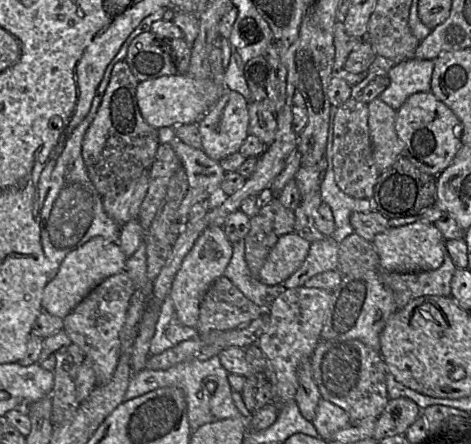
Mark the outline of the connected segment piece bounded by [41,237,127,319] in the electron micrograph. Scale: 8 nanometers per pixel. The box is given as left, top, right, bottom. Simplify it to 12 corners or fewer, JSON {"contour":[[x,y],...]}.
{"contour":[[93,237],[64,258],[42,309],[65,318],[124,271],[118,243]]}

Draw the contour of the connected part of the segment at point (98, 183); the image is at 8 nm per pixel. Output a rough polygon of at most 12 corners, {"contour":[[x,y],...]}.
{"contour":[[116,61],[82,142],[100,196],[149,170],[161,144],[139,80]]}

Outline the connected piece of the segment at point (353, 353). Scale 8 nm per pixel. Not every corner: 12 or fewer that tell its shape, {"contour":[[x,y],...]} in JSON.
{"contour":[[359,340],[309,356],[321,399],[351,420],[386,407],[387,367]]}

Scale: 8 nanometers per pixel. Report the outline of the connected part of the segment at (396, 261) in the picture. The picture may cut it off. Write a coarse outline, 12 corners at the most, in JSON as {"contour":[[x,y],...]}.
{"contour":[[432,223],[390,227],[375,236],[380,268],[438,269],[446,240]]}

